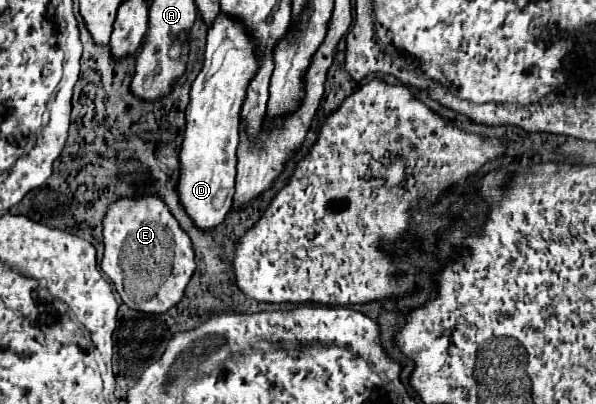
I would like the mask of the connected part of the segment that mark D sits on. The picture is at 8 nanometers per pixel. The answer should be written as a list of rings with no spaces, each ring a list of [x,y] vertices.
[[[218,16],[214,26],[208,30],[202,70],[194,78],[190,88],[190,102],[186,106],[186,130],[184,130],[184,140],[180,148],[180,178],[176,186],[180,194],[180,204],[184,206],[194,226],[200,228],[202,232],[208,232],[220,226],[226,220],[228,210],[232,208],[238,126],[240,126],[238,112],[240,112],[240,104],[244,102],[244,92],[246,92],[248,80],[252,78],[252,72],[256,72],[256,58],[252,56],[252,46],[248,36],[244,36],[240,28],[232,24],[232,20],[228,20],[226,16]]]

